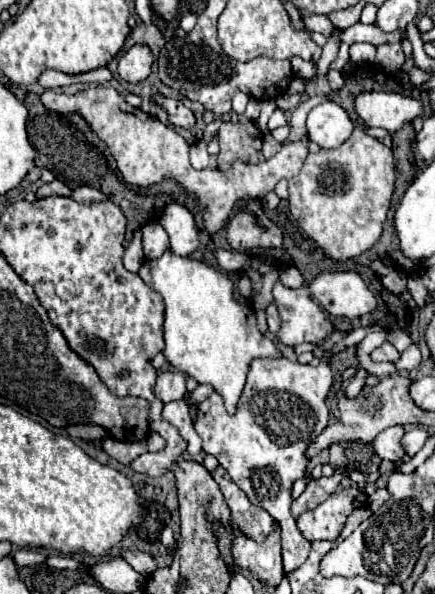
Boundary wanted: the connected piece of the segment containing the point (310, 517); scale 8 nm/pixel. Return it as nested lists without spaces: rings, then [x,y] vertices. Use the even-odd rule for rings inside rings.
[[[356,484],[344,488],[342,492],[332,494],[328,500],[324,500],[312,512],[304,512],[302,516],[298,516],[298,520],[296,520],[298,530],[310,542],[336,540],[346,524],[346,518],[354,510],[352,504],[354,504],[356,496],[360,496],[360,494],[364,494],[364,488],[360,488]]]

